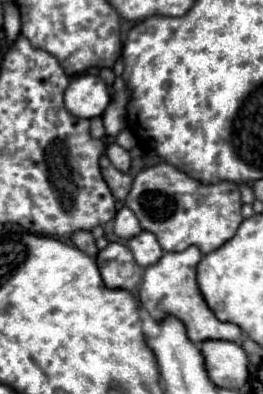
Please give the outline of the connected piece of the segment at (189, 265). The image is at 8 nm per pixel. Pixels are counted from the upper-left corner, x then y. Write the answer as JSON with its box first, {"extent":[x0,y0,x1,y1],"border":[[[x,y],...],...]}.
{"extent":[140,246,242,342],"border":[[[190,246],[182,252],[164,252],[164,256],[154,266],[148,266],[144,272],[144,280],[140,286],[140,304],[148,310],[148,314],[156,322],[162,322],[162,318],[168,318],[168,316],[178,318],[186,326],[186,334],[192,342],[202,342],[210,338],[240,342],[242,330],[236,324],[220,322],[212,314],[212,310],[208,308],[208,304],[204,302],[198,290],[196,266],[200,260],[202,260],[202,252],[196,246]]]}

